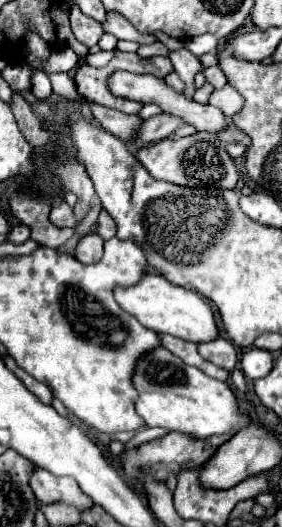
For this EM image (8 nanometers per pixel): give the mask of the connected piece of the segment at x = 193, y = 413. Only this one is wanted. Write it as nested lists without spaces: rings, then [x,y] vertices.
[[[155,348],[141,358],[133,376],[133,384],[139,392],[135,410],[149,428],[159,426],[199,440],[215,434],[239,432],[251,424],[251,420],[239,410],[237,398],[227,382],[205,376],[205,372],[199,368],[183,364],[183,360],[175,358],[165,348]]]

